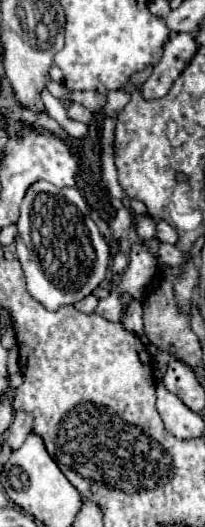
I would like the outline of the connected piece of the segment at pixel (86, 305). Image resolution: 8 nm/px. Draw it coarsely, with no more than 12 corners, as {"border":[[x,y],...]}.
{"border":[[85,296],[75,304],[83,314],[91,314],[97,308],[97,298]]}

